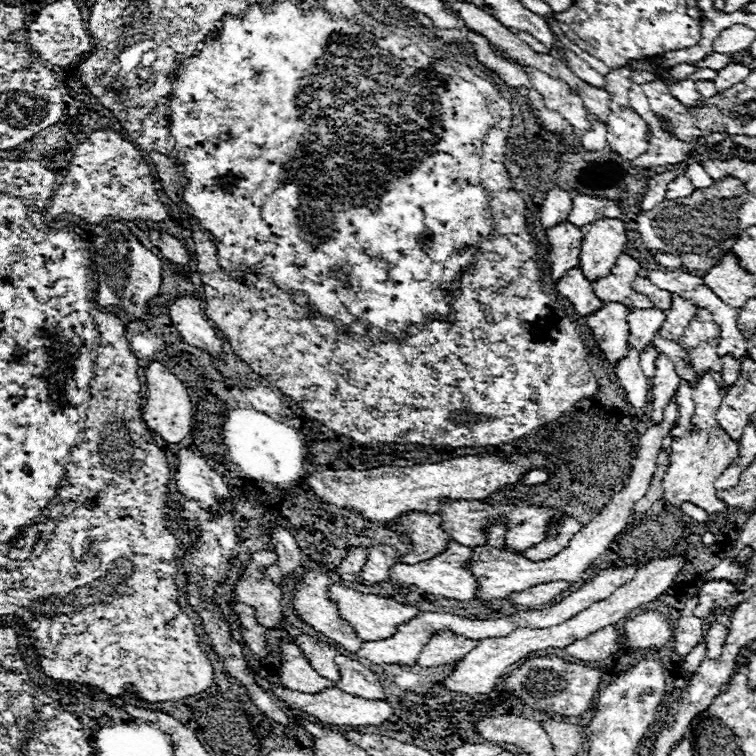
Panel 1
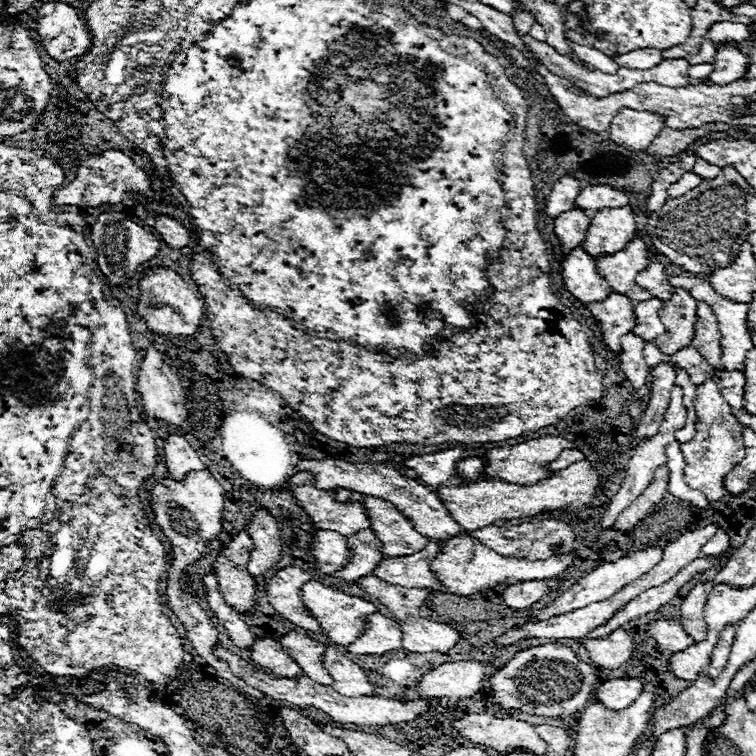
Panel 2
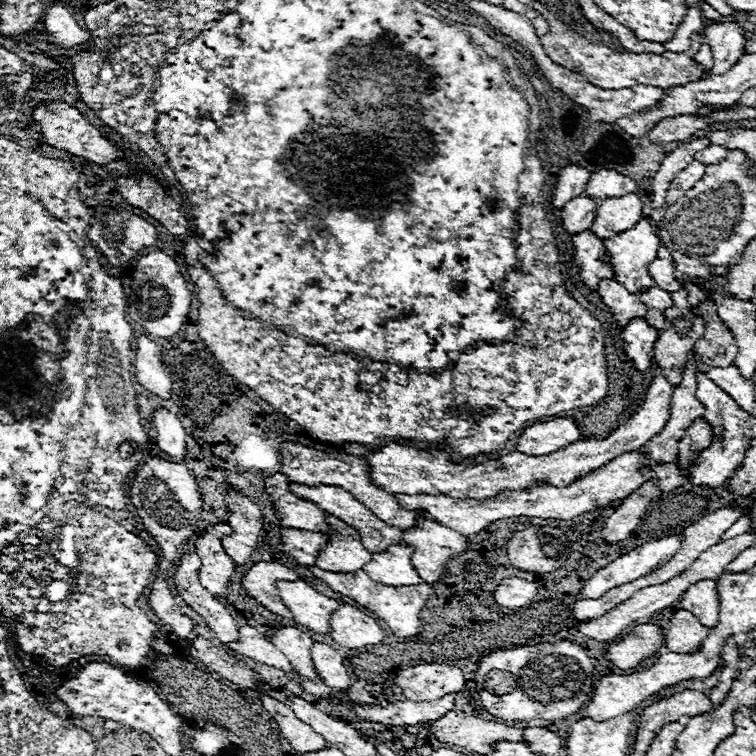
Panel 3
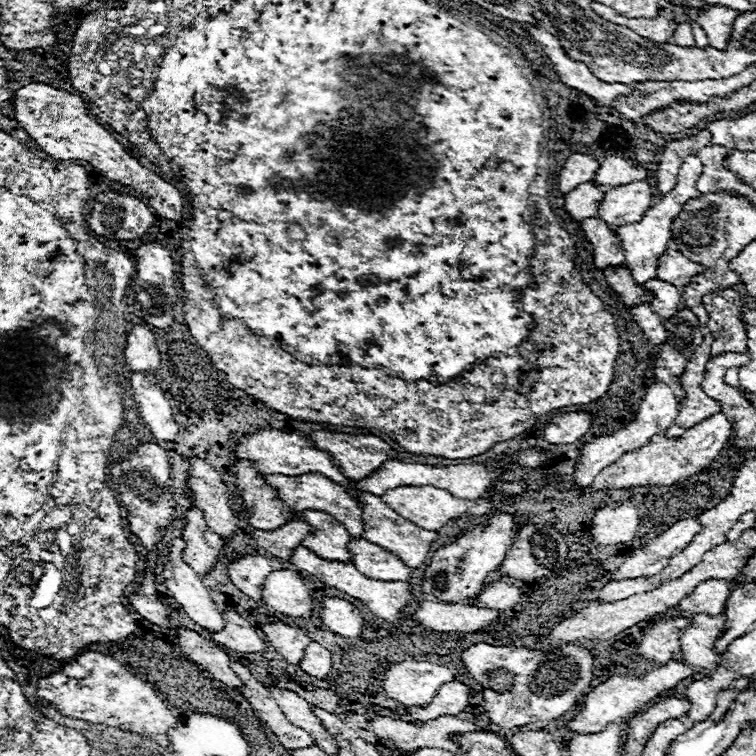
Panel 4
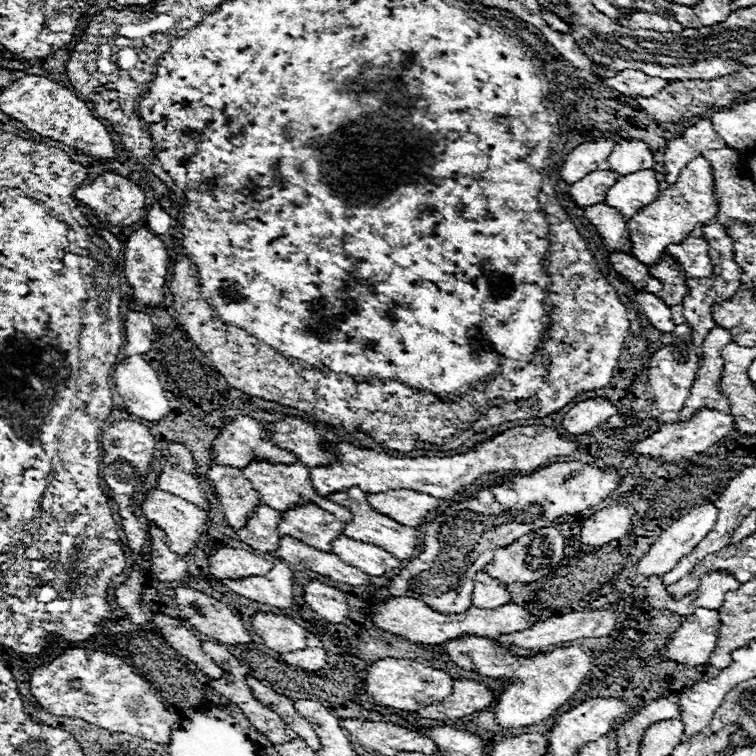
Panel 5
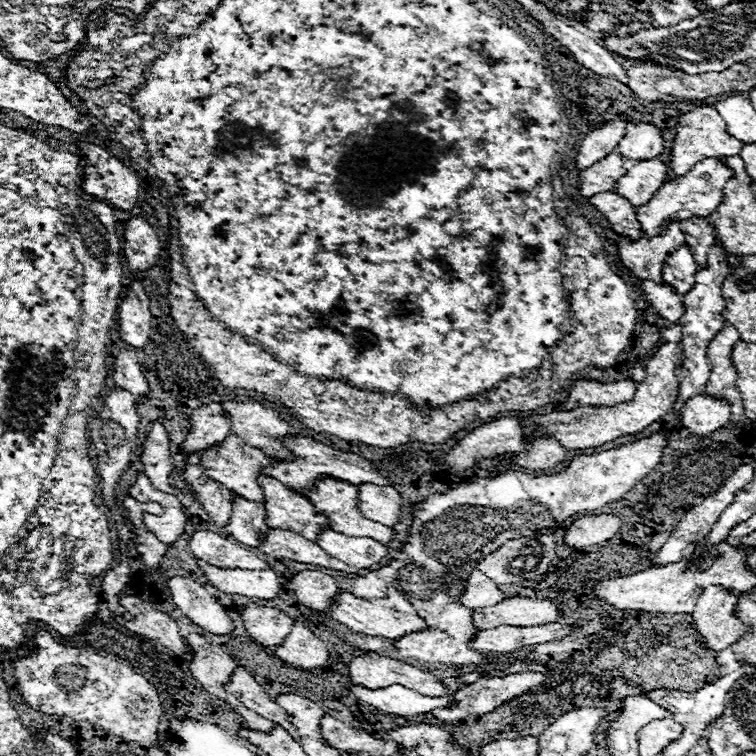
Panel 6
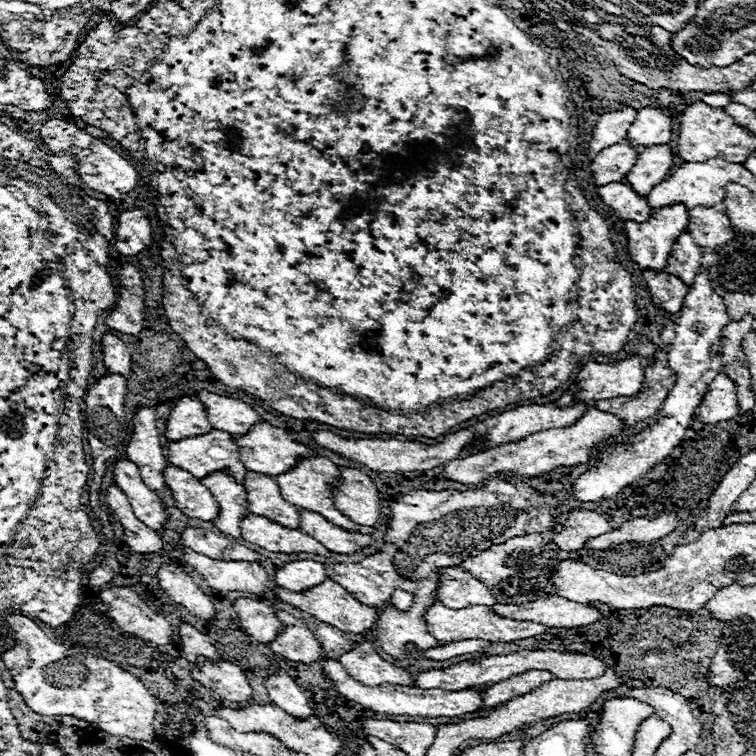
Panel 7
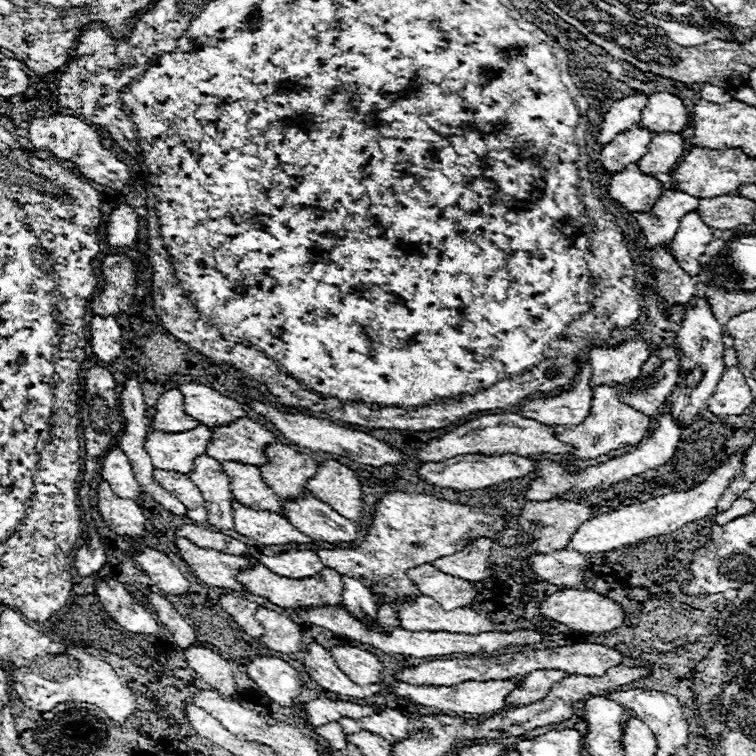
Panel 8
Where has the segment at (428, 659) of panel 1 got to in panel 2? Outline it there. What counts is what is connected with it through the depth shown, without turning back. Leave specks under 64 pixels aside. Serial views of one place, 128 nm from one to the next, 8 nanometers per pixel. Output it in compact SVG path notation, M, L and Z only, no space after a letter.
M362 576L360 580L356 580L356 584L374 600L378 600L380 606L388 608L394 616L394 620L400 624L400 632L402 632L402 646L410 652L448 652L448 648L452 648L460 634L456 630L452 630L448 624L436 624L430 622L426 618L420 616L420 606L426 602L426 598L434 592L430 588L402 588L402 586L394 586L394 584L386 584L384 580L378 580L376 576Z

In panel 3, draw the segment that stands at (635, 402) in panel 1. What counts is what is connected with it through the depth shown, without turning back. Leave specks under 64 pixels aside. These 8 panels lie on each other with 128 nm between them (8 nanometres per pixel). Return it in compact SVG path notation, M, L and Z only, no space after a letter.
M634 318L626 324L622 338L626 340L626 352L634 360L640 372L648 370L654 360L654 344L658 340L658 332L646 322L646 318Z

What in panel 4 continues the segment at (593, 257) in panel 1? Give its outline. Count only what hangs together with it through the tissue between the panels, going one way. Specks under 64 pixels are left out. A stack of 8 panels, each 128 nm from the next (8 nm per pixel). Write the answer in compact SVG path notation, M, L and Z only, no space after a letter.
M648 180L630 182L624 186L616 186L606 192L598 216L606 220L612 228L638 222L644 212L652 204L652 190Z

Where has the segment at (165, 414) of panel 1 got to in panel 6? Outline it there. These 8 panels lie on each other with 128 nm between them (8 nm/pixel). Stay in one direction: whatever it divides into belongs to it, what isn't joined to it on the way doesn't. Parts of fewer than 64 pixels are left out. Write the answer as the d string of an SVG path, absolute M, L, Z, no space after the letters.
M132 280L128 294L118 306L118 332L124 342L134 348L142 348L150 336L150 306L148 296L140 280Z

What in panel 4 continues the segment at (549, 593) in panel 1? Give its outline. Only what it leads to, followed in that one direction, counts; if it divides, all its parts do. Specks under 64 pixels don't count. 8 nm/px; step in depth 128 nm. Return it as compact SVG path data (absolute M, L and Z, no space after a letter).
M492 582L480 592L476 602L484 604L490 610L510 610L514 604L520 602L520 598L522 590L518 590L516 586L504 582Z

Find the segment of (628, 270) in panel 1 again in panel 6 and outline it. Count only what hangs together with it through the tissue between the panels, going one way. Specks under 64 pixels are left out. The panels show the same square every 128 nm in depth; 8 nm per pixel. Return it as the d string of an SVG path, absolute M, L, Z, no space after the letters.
M702 160L686 174L676 176L670 182L664 182L664 186L644 206L638 208L638 220L642 222L642 232L646 236L656 236L660 232L660 224L672 218L686 220L690 216L702 216L702 218L710 216L722 200L722 188L728 178L734 178L732 168L728 168L720 160Z

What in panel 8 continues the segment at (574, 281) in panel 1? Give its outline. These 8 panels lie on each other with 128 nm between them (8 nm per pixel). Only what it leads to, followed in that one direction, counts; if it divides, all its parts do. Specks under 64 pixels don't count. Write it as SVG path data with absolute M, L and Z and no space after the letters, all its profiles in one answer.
M638 162L628 164L610 180L610 196L630 212L648 212L664 194L664 184L654 176L642 174Z

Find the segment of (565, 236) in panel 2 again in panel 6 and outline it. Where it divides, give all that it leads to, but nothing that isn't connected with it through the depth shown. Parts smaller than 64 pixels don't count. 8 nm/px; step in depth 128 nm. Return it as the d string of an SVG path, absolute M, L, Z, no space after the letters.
M610 152L580 174L580 194L592 198L596 192L612 190L626 170L628 164L624 162L624 158L616 152Z

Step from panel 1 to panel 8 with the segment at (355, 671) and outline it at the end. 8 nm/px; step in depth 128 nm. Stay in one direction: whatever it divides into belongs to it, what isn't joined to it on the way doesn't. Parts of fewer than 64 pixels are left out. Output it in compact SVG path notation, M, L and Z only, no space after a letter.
M268 608L256 610L254 616L264 628L264 636L260 638L260 642L266 644L270 650L276 650L282 654L296 654L304 650L302 636L300 636L302 630L296 622Z

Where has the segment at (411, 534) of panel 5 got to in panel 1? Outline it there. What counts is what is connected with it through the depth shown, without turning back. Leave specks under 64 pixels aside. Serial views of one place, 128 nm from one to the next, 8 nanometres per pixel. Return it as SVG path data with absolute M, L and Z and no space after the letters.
M672 398L666 408L664 408L664 420L662 424L653 425L648 428L642 436L640 436L640 444L636 446L636 462L632 464L632 472L628 478L628 484L598 512L598 516L584 526L568 544L568 548L564 548L564 552L548 558L548 560L540 560L540 562L532 562L520 554L514 552L502 552L496 548L488 548L488 546L476 546L472 548L472 556L468 562L468 568L472 572L472 576L476 578L478 590L476 596L484 598L484 600L492 600L492 598L506 598L512 592L520 592L526 590L530 586L536 584L544 584L544 582L556 582L556 580L564 580L564 582L576 582L582 578L582 572L586 568L590 568L590 564L608 548L608 544L624 530L630 526L628 518L632 512L632 506L636 504L636 500L640 500L652 480L652 474L656 470L656 458L660 454L662 448L662 440L668 436L670 428L674 426L676 418L678 418L678 410L680 404Z

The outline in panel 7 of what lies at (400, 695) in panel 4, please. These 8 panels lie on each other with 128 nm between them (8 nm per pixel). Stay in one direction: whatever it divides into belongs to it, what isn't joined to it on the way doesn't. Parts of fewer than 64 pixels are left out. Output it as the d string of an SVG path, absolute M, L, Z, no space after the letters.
M370 642L360 644L350 652L344 652L340 658L344 670L354 678L360 680L364 686L378 686L378 684L414 684L414 676L402 668L392 666L390 662L382 660Z

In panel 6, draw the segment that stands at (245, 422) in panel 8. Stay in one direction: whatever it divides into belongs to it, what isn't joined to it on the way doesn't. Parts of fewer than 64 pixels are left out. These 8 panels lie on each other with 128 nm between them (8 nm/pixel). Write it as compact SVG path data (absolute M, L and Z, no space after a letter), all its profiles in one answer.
M284 436L282 440L284 448L288 448L292 454L294 454L294 460L284 460L284 458L276 458L278 462L270 464L270 466L264 466L262 468L262 474L266 476L272 476L276 480L280 480L282 484L286 486L292 486L292 488L304 488L304 486L310 486L314 478L318 478L320 474L330 474L334 478L340 478L340 480L348 480L350 484L358 486L358 484L364 484L364 482L372 482L372 484L380 484L380 486L388 486L390 482L386 478L382 478L374 464L370 460L364 460L356 454L350 454L350 452L340 452L340 450L334 450L322 442L316 442L312 438L302 438L302 436Z

